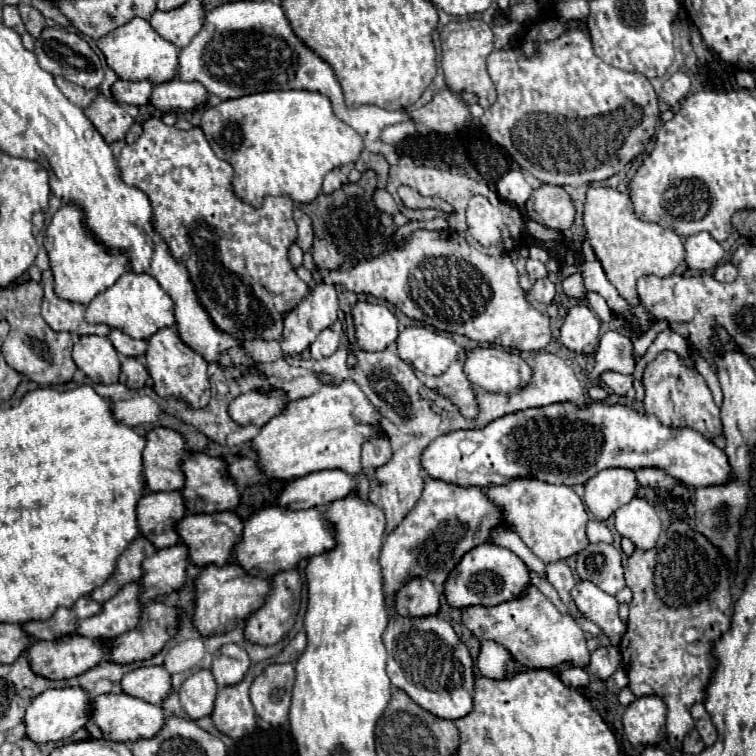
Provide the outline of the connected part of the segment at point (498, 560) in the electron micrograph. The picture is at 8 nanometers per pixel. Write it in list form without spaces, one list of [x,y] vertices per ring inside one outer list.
[[[484,544],[476,546],[476,550],[470,550],[462,558],[460,566],[456,566],[456,570],[450,574],[446,582],[444,594],[448,604],[454,608],[496,606],[522,596],[528,584],[530,584],[530,570],[514,552],[496,544]]]

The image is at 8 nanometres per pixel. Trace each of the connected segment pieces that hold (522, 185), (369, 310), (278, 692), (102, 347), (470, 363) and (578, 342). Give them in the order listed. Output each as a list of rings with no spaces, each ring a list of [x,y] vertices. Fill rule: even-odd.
[[[510,170],[498,180],[496,190],[502,200],[508,200],[516,206],[524,206],[524,202],[530,198],[532,186],[526,182],[522,170]]]
[[[356,302],[352,306],[352,316],[356,326],[356,342],[362,350],[384,350],[398,338],[398,320],[386,306]]]
[[[270,664],[250,686],[250,698],[256,714],[272,726],[288,722],[290,694],[294,684],[292,664]]]
[[[80,336],[74,344],[72,358],[76,366],[98,384],[112,384],[118,382],[120,376],[120,356],[112,342],[104,336]]]
[[[482,346],[468,350],[464,374],[486,392],[516,394],[532,378],[532,368],[514,352],[498,346]]]
[[[586,304],[572,306],[560,328],[562,344],[578,354],[592,354],[600,338],[600,320]]]

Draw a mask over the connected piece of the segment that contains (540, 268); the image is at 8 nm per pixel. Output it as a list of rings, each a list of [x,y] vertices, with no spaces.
[[[528,258],[528,262],[526,262],[526,274],[528,274],[530,282],[536,282],[536,280],[546,278],[548,276],[548,270],[546,270],[546,266],[540,260]]]

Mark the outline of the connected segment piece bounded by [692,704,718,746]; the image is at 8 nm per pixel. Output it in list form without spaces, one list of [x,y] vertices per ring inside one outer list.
[[[702,704],[692,706],[692,718],[694,718],[694,726],[696,726],[698,734],[702,736],[704,744],[706,746],[712,746],[716,742],[716,736],[718,734],[716,734],[716,728],[714,728],[714,724],[712,724],[710,714],[706,712],[706,708]]]

